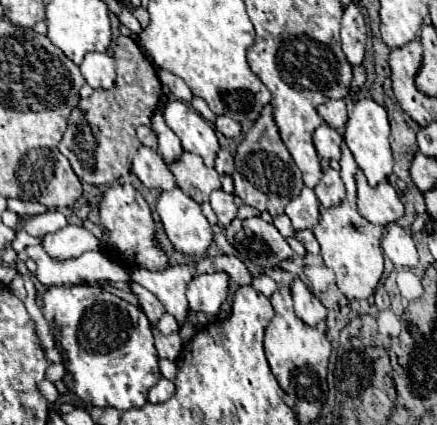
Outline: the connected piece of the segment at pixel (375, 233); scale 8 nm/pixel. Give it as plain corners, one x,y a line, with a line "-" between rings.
345,141
341,143
339,165
341,165
341,175
343,175
345,187
347,187
347,195
341,201
341,205
325,209
319,217
319,223
311,231
321,245
323,263
337,277
339,291
347,299
367,299
375,291
375,285
379,283
379,279
383,275
383,251
379,245
381,237
383,237
383,227
369,223
357,211
357,205
355,205
357,193
355,193
355,179
353,179
353,171
357,169
357,165
355,165
355,159
351,157
351,151
345,145

